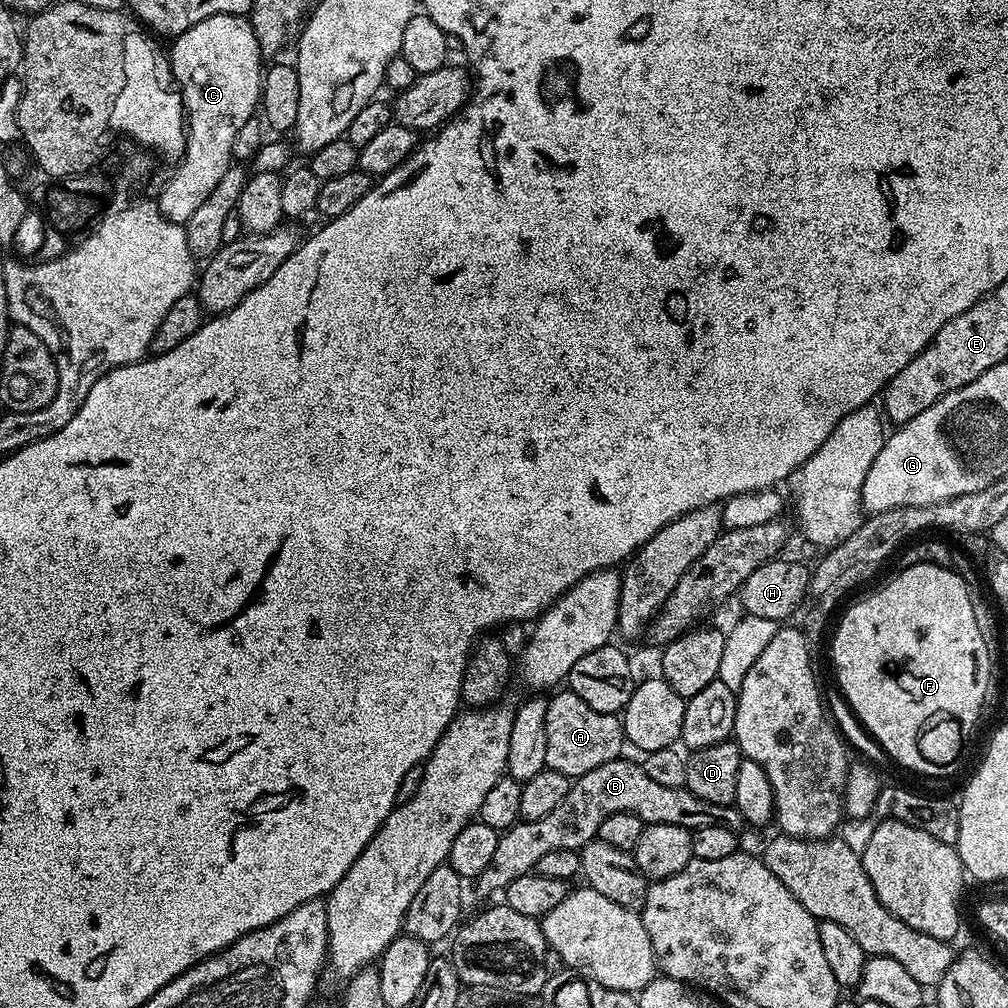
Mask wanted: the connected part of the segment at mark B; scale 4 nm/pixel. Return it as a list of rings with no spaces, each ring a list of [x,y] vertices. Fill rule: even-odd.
[[[627,758],[602,762],[602,766],[594,766],[586,774],[575,777],[571,781],[566,798],[546,814],[546,818],[537,820],[520,820],[507,830],[500,832],[500,841],[490,858],[486,870],[476,877],[474,887],[482,895],[491,892],[503,893],[514,878],[522,878],[522,874],[535,869],[538,858],[543,858],[550,850],[577,850],[585,848],[591,840],[598,837],[598,826],[610,818],[610,814],[634,814],[645,824],[665,824],[666,826],[682,826],[689,830],[705,828],[721,824],[734,833],[745,827],[740,811],[727,804],[711,804],[694,795],[689,788],[662,786],[653,782],[646,774],[643,763]]]

